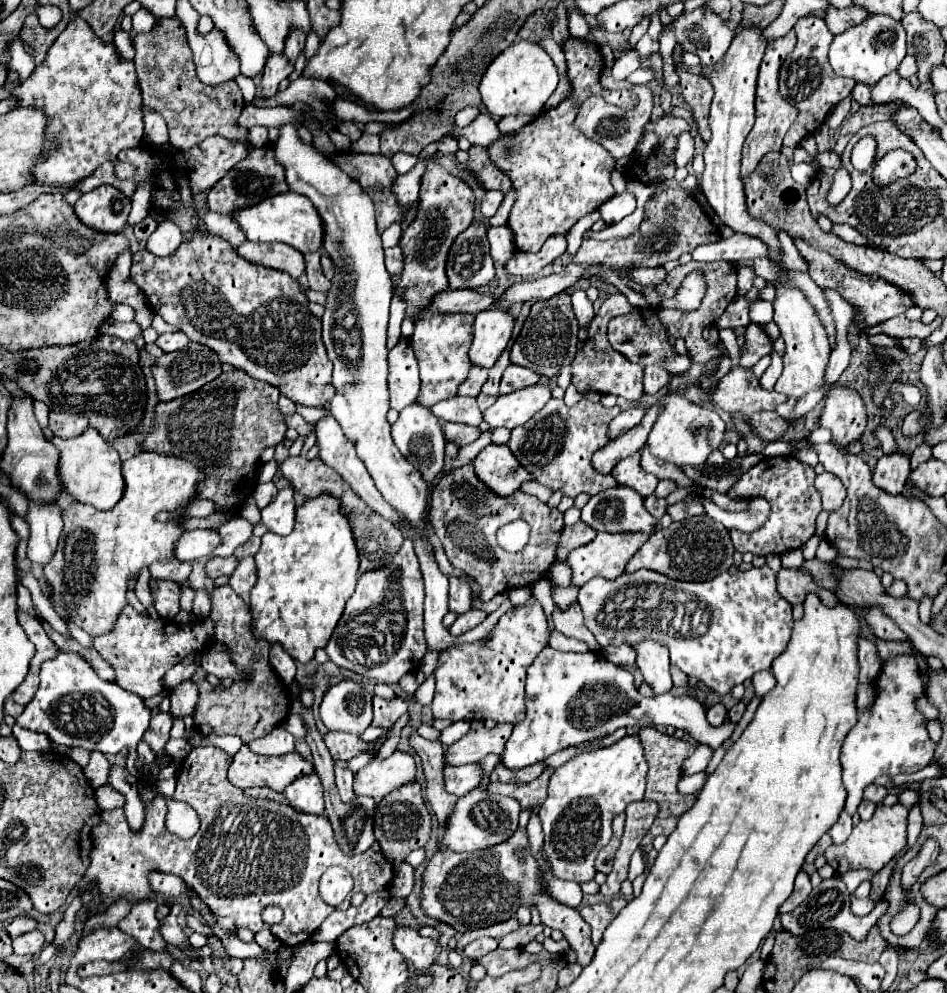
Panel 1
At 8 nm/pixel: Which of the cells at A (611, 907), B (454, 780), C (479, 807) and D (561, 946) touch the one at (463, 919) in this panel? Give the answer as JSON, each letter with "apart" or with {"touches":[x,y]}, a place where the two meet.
{"A":{"touches":[588,925]},"B":"apart","C":{"touches":[481,849]},"D":{"touches":[568,942]}}

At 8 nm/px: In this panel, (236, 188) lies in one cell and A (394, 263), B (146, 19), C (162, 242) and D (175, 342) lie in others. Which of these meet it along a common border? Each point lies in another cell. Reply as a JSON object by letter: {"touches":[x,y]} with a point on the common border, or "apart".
{"A":"apart","B":"apart","C":"apart","D":"apart"}

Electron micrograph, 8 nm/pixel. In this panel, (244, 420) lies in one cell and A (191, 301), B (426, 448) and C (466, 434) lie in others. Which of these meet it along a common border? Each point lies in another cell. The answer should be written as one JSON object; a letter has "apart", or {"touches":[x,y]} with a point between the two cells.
{"A":{"touches":[258,379]},"B":"apart","C":"apart"}

